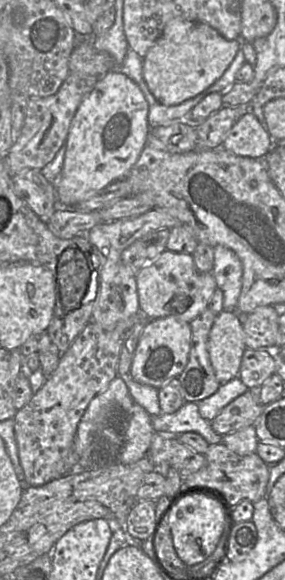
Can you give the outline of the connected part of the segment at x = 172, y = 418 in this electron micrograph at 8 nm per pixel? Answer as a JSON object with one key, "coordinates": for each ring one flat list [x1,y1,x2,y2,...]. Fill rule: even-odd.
{"coordinates":[[194,402,185,404,176,412,151,416,154,430,164,436,176,436,185,432,196,432,202,435,209,444,223,442,222,436,212,428,211,422,203,418]]}

